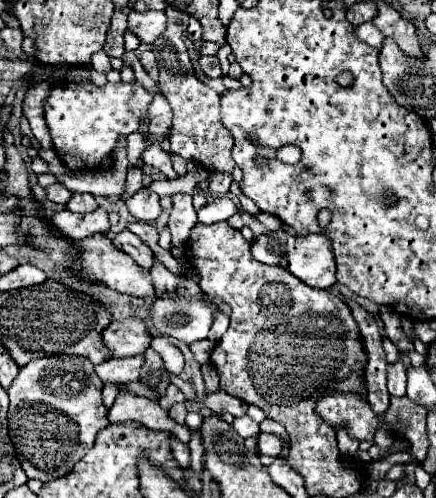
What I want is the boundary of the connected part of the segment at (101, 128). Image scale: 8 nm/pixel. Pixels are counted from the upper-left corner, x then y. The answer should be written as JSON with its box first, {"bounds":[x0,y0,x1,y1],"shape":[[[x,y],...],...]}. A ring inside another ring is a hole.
{"bounds":[44,81,152,171],"shape":[[[66,81],[54,83],[52,91],[44,103],[44,119],[50,129],[50,137],[54,143],[54,151],[62,159],[62,163],[70,171],[94,171],[104,161],[112,159],[112,151],[120,137],[142,131],[144,139],[148,137],[148,105],[152,103],[152,93],[148,93],[138,81],[132,83],[106,83],[102,87],[94,85],[92,81]]]}

